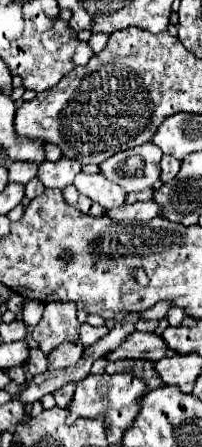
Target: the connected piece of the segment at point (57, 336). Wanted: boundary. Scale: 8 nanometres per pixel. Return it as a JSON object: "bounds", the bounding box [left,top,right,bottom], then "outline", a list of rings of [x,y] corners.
{"bounds":[32,301,80,353],"outline":[[[52,301],[52,303],[46,303],[44,317],[34,327],[32,335],[40,351],[50,353],[52,347],[60,345],[62,341],[76,341],[78,329],[80,329],[80,323],[76,319],[76,303]]]}

